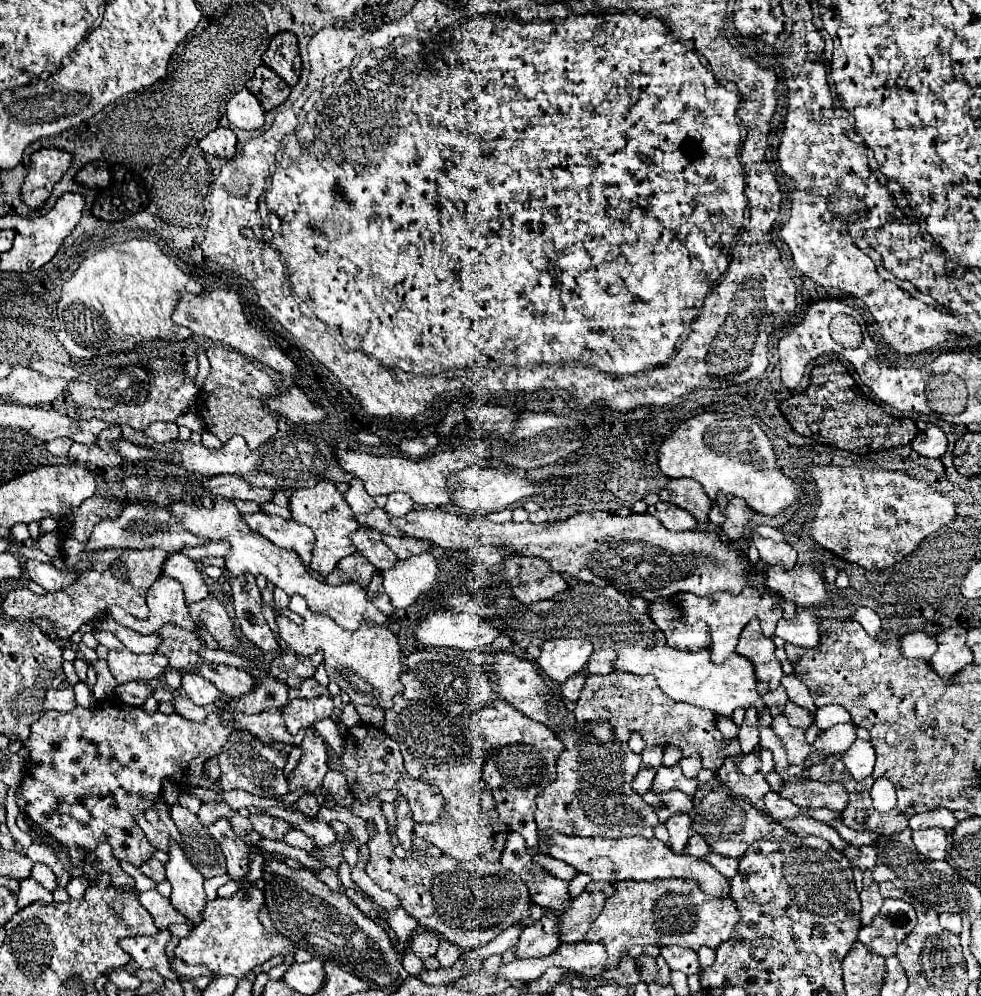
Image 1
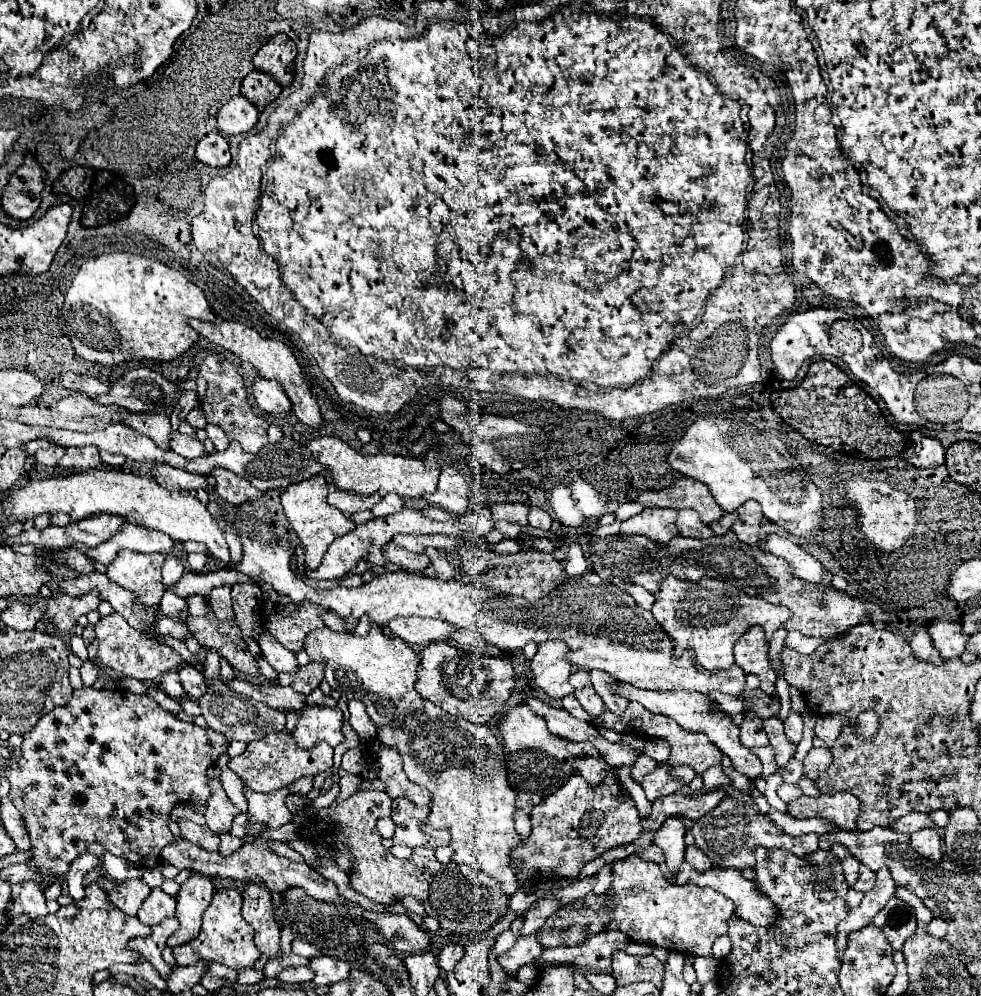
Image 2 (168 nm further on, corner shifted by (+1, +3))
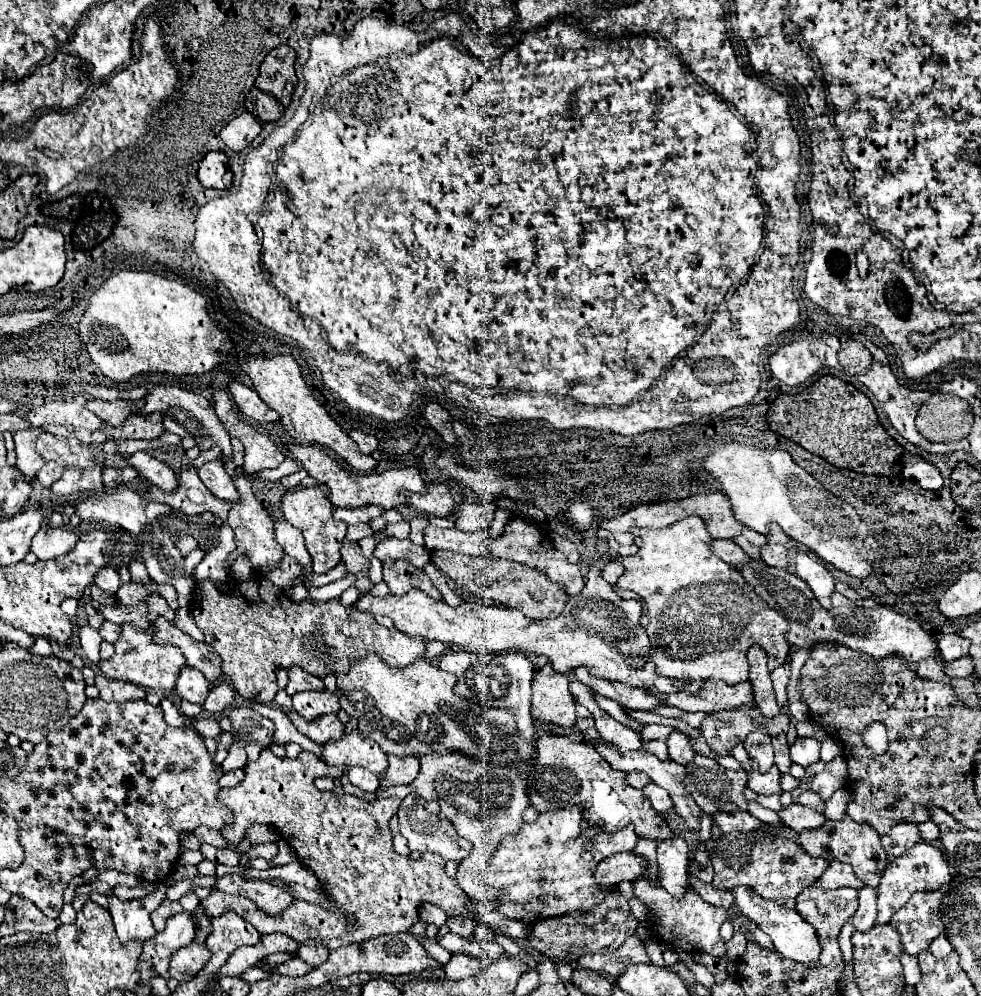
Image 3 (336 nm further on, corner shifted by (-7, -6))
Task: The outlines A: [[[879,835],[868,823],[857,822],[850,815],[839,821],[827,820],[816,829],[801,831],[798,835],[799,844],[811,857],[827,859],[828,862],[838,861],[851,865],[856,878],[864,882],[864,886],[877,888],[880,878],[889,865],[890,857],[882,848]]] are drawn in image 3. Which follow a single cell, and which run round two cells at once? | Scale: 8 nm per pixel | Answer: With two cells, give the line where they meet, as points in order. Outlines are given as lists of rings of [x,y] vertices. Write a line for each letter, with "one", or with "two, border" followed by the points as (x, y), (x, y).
A: one

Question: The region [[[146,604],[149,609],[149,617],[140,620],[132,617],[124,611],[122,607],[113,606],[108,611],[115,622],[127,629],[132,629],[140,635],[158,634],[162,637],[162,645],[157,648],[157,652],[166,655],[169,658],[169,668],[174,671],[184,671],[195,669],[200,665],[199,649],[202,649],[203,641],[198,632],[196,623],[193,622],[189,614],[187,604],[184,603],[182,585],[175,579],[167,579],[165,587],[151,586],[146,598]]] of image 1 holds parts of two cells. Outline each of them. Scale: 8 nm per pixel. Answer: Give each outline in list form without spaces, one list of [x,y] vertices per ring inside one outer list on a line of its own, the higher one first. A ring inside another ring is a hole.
[[[167,579],[165,587],[151,586],[146,604],[149,609],[149,617],[145,620],[132,617],[119,606],[111,607],[108,615],[119,625],[145,636],[157,634],[157,631],[167,624],[177,625],[186,631],[198,632],[196,623],[189,614],[187,604],[184,603],[182,585],[179,584],[179,581]]]
[[[167,624],[157,634],[162,637],[162,645],[157,648],[157,652],[169,658],[170,669],[184,671],[199,667],[199,649],[203,646],[200,632],[186,631],[177,625]]]

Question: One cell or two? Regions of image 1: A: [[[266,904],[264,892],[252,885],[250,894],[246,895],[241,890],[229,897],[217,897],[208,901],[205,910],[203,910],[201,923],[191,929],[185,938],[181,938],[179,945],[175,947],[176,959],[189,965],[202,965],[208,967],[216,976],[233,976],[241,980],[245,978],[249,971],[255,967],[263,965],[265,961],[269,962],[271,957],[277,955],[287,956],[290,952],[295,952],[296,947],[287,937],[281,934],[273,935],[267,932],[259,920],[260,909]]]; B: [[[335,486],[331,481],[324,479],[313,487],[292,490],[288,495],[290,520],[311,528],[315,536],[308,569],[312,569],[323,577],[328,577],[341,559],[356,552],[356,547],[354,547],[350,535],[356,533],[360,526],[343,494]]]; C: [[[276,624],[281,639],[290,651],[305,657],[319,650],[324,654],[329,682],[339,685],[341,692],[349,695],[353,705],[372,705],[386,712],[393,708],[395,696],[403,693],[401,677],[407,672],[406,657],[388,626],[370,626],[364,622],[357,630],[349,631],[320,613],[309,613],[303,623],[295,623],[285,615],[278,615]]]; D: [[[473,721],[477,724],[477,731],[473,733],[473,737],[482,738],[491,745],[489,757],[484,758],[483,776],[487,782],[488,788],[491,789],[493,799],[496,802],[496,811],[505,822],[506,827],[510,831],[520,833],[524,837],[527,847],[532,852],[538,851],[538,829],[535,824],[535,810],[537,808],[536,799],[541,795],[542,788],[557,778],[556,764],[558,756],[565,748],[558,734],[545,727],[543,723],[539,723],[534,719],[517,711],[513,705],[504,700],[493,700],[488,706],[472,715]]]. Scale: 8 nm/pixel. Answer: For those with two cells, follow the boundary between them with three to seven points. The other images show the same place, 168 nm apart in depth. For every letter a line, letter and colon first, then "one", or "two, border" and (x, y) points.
A: one
B: one
C: one
D: one

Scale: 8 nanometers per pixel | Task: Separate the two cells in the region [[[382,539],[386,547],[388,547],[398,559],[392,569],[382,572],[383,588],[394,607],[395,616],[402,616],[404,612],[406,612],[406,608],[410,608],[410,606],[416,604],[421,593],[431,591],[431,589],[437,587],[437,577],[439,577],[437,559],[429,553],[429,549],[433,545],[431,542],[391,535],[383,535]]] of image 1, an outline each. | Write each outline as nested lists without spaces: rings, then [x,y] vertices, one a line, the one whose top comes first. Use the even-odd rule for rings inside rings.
[[[383,535],[382,539],[398,560],[406,560],[409,557],[414,557],[414,555],[420,555],[422,552],[428,551],[433,545],[422,539],[408,537]]]
[[[428,551],[406,560],[398,560],[392,569],[382,572],[383,588],[394,607],[395,616],[416,604],[419,595],[437,587],[437,559]]]

